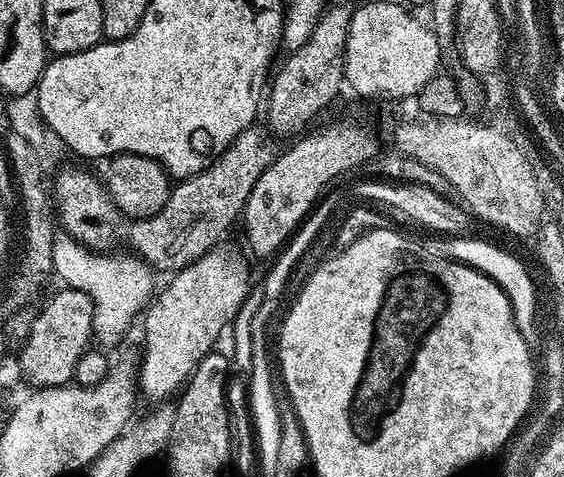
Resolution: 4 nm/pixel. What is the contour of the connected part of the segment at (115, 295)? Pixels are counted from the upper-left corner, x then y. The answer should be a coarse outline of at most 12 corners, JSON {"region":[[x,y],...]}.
{"region":[[60,233],[55,278],[92,305],[92,338],[116,347],[153,298],[153,268]]}

